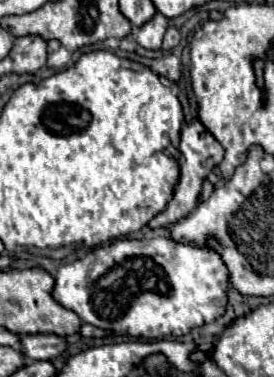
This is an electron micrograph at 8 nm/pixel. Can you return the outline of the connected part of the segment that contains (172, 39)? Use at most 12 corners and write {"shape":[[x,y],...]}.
{"shape":[[174,26],[166,30],[162,50],[168,52],[180,42]]}

